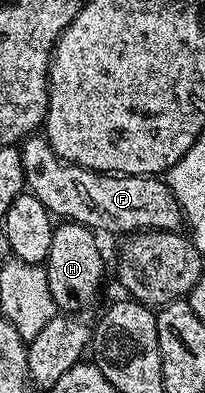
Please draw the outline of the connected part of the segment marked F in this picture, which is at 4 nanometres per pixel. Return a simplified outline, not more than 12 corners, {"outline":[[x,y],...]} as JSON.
{"outline":[[43,134],[19,144],[24,186],[97,233],[173,231],[163,178],[66,162]]}

